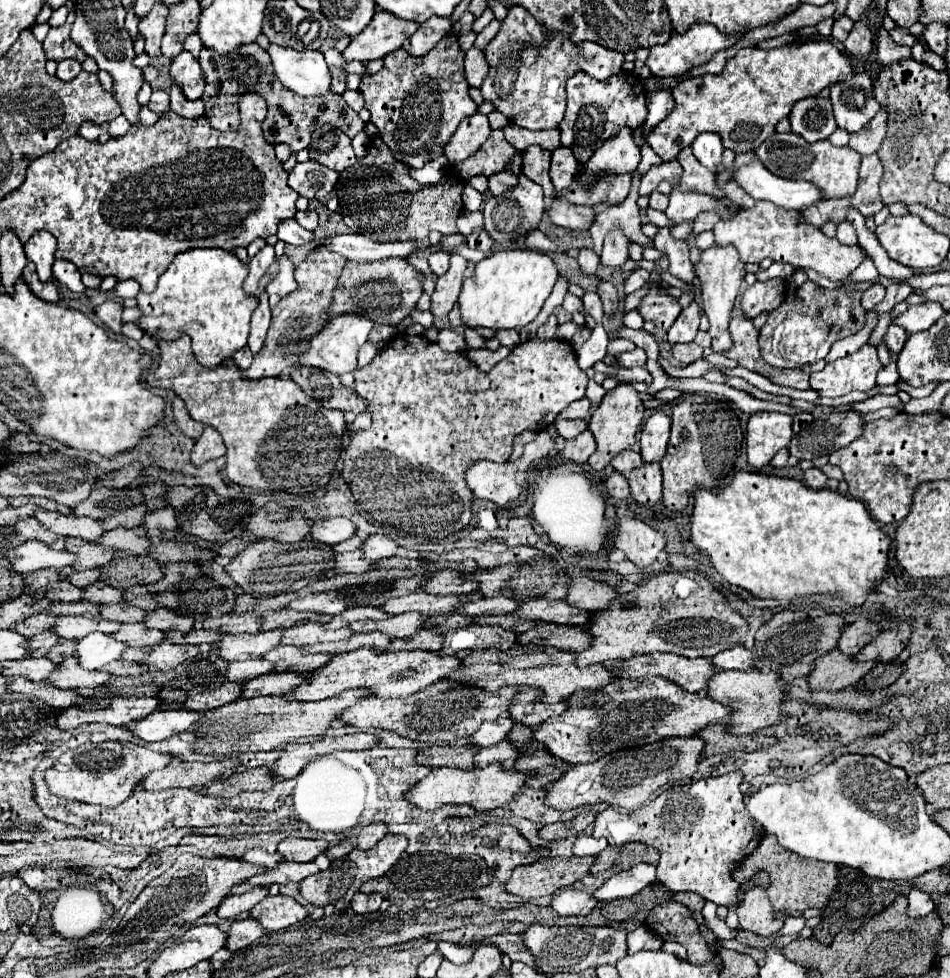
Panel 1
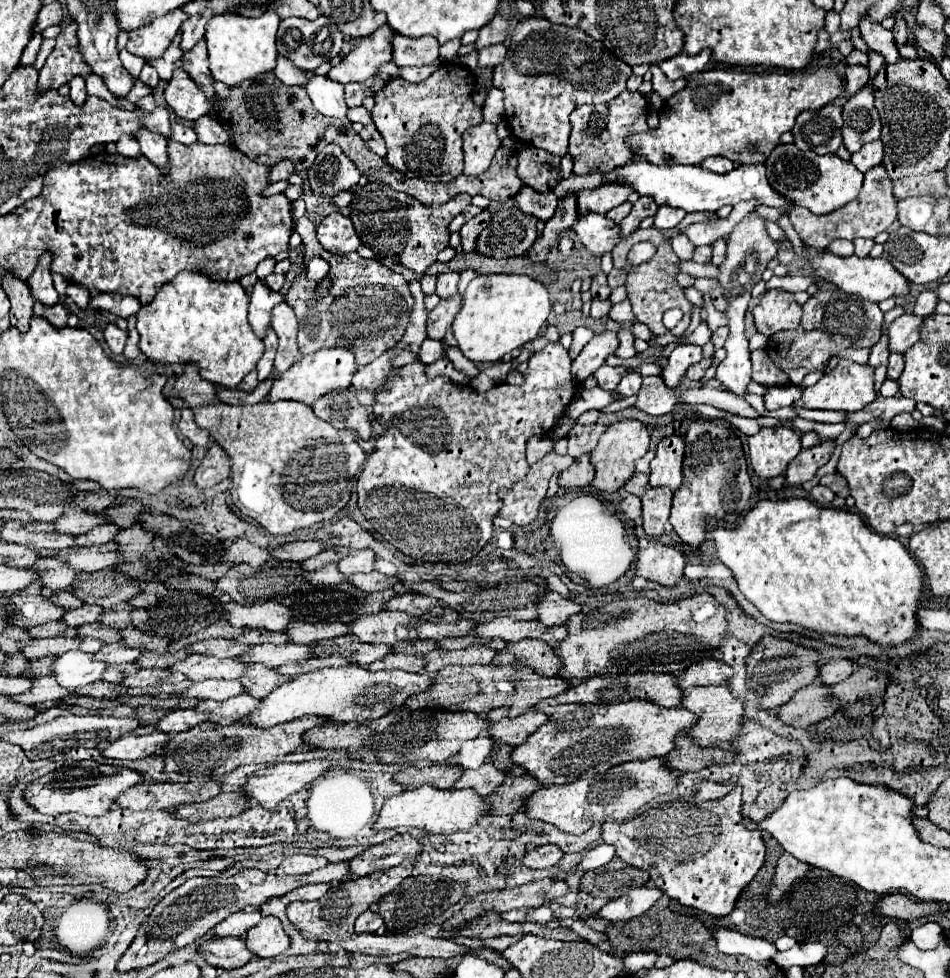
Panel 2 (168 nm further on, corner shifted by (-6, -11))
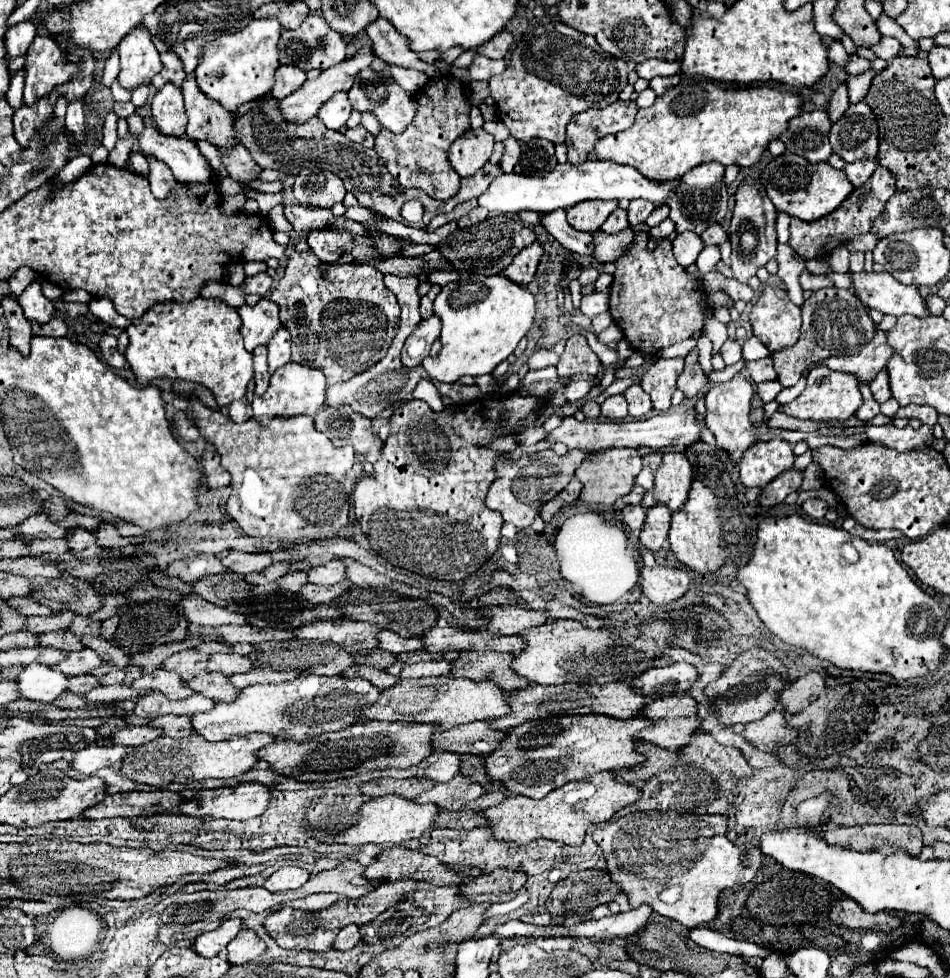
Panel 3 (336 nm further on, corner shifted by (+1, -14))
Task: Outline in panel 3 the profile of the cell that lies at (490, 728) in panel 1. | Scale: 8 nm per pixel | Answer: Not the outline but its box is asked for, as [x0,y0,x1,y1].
[422,751,460,783]

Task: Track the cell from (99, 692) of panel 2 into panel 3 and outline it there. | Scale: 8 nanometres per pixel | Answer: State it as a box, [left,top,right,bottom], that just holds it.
[52,693,88,709]

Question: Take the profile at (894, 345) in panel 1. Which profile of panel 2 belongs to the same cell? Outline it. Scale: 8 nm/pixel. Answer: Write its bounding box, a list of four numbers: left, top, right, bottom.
[887,352,905,380]

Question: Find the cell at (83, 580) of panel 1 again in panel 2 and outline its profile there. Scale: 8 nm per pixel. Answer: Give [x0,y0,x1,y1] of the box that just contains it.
[51,590,83,610]

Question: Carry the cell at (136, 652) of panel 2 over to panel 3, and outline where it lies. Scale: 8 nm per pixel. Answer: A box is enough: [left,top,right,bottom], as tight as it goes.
[52,649,102,675]

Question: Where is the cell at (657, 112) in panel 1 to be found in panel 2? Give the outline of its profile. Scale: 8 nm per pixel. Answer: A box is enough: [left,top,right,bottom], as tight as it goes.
[649,64,683,100]

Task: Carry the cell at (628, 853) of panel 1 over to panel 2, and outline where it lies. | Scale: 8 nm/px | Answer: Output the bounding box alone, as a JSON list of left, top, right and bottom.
[581,858,649,900]

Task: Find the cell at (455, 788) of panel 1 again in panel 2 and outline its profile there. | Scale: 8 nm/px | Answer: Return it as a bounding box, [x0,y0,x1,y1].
[375,784,491,834]

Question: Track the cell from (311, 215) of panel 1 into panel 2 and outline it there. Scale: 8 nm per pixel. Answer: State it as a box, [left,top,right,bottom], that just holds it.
[317,212,359,254]

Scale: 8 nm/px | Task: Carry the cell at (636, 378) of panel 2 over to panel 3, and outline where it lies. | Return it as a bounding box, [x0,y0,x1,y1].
[602,395,628,419]

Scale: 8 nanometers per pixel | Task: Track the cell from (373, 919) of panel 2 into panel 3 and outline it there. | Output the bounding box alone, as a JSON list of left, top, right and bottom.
[332,925,360,951]

